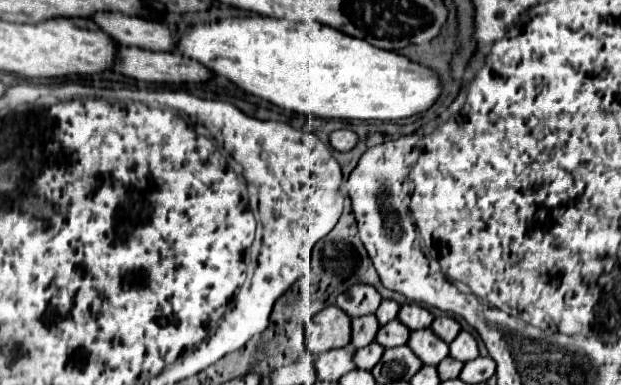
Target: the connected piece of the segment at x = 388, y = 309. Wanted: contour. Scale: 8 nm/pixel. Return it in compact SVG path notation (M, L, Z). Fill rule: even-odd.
M383 300L381 306L379 306L379 310L375 312L379 324L383 326L383 324L395 320L397 314L399 314L399 308L401 308L401 304L397 304L397 302L393 302L393 300Z

